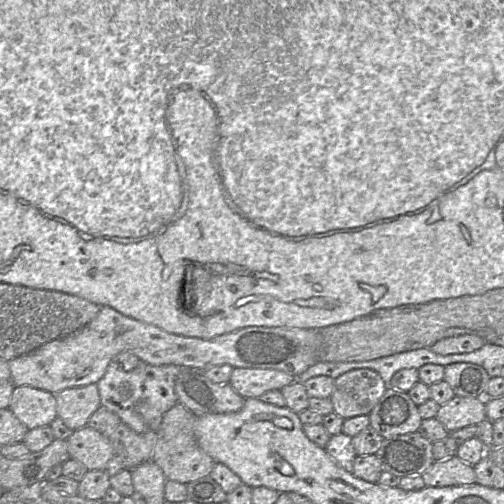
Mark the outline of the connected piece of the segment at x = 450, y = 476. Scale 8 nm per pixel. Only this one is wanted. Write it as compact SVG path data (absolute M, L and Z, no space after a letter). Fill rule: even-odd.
M457 455L435 461L421 476L428 487L454 487L476 483L474 467Z

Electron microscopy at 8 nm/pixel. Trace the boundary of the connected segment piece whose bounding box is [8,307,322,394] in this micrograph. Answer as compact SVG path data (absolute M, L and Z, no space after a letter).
M100 307L96 317L78 331L50 341L9 363L14 386L30 386L53 394L72 387L97 383L113 358L124 351L153 365L186 366L202 370L228 364L233 368L274 369L299 376L319 362L321 329L247 327L212 339L167 332L153 324L126 316L111 307Z

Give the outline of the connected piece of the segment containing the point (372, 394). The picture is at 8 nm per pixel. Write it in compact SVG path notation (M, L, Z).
M374 370L348 371L334 380L330 396L333 412L344 420L369 415L386 389L383 379Z

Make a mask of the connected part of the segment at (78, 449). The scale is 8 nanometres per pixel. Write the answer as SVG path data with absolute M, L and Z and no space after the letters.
M84 426L66 439L69 458L82 463L88 470L103 470L115 455L112 443L97 430Z

